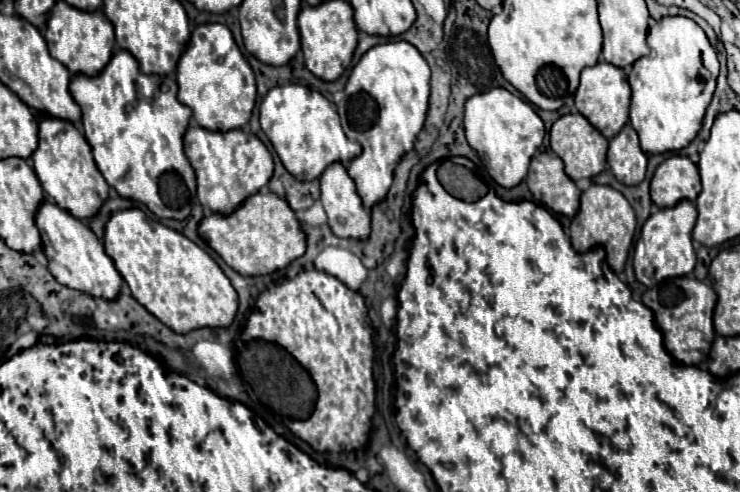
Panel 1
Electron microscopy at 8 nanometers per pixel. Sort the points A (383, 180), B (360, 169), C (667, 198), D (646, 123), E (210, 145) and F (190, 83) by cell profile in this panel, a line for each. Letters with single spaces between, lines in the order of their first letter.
A B
C
D
E
F

